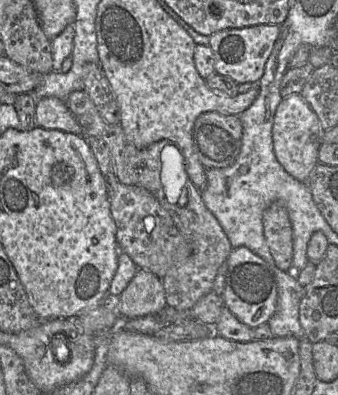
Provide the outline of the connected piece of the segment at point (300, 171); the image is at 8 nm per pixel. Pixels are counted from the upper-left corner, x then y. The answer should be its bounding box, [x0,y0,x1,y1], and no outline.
[272,94,321,182]

